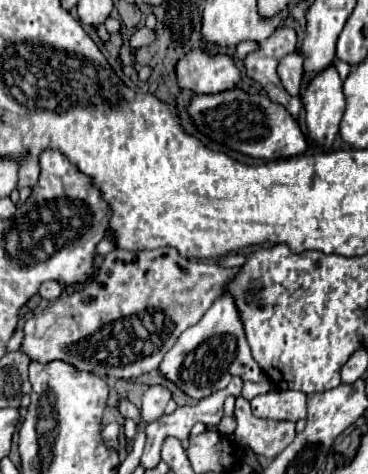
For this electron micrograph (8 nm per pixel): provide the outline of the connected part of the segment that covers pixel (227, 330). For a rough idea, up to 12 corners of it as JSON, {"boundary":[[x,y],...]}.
{"boundary":[[234,300],[180,334],[158,372],[202,400],[260,382]]}

